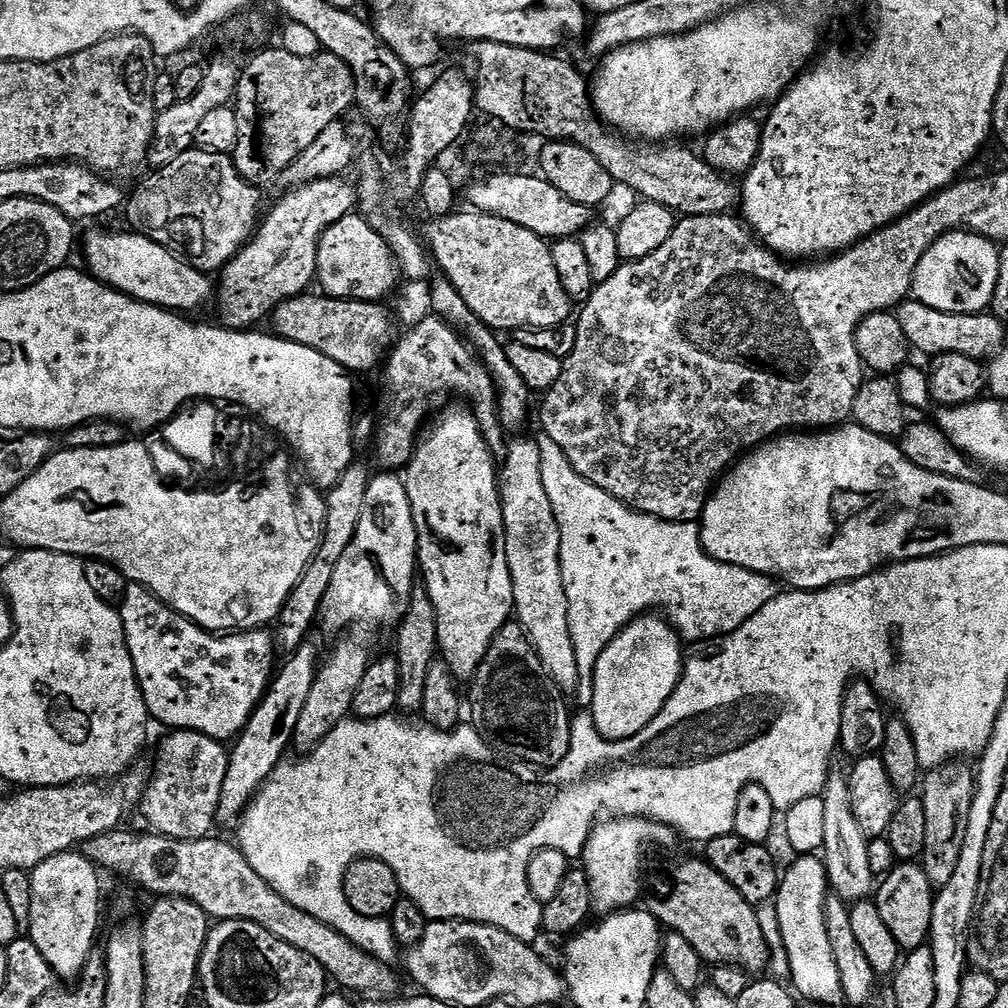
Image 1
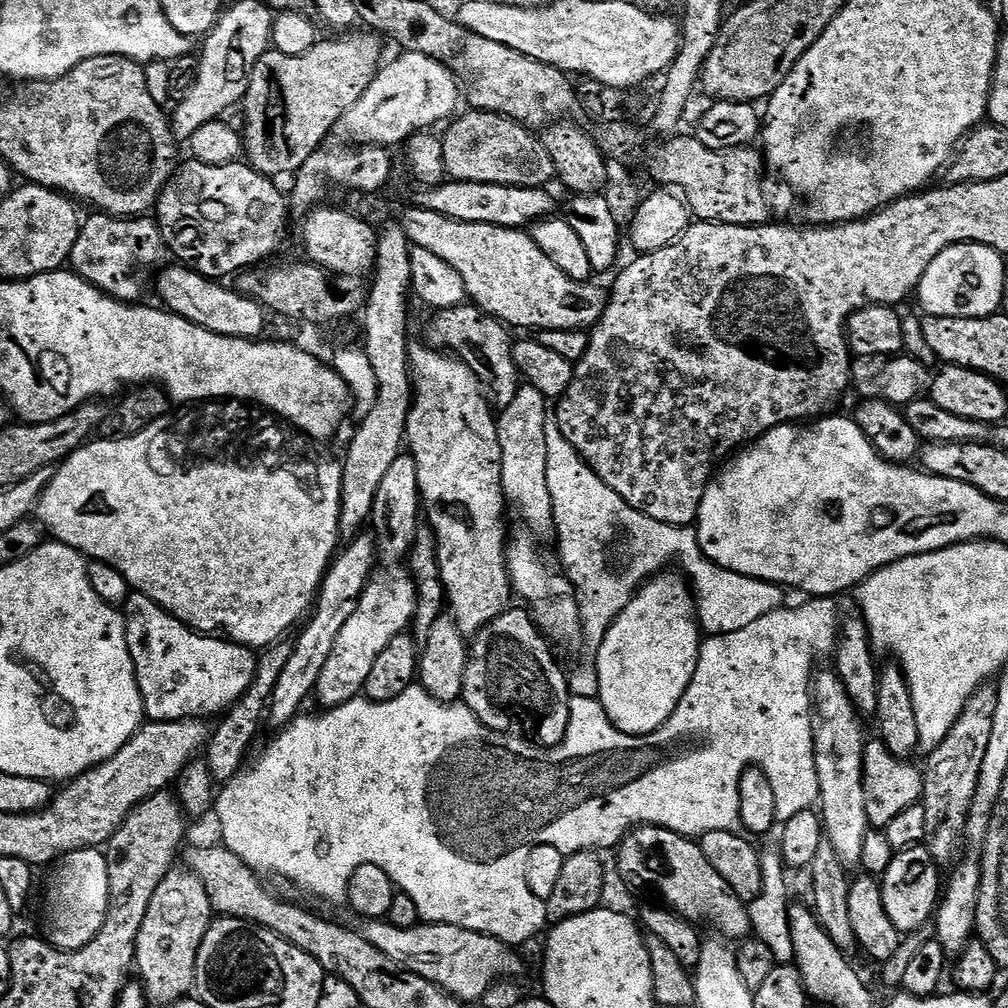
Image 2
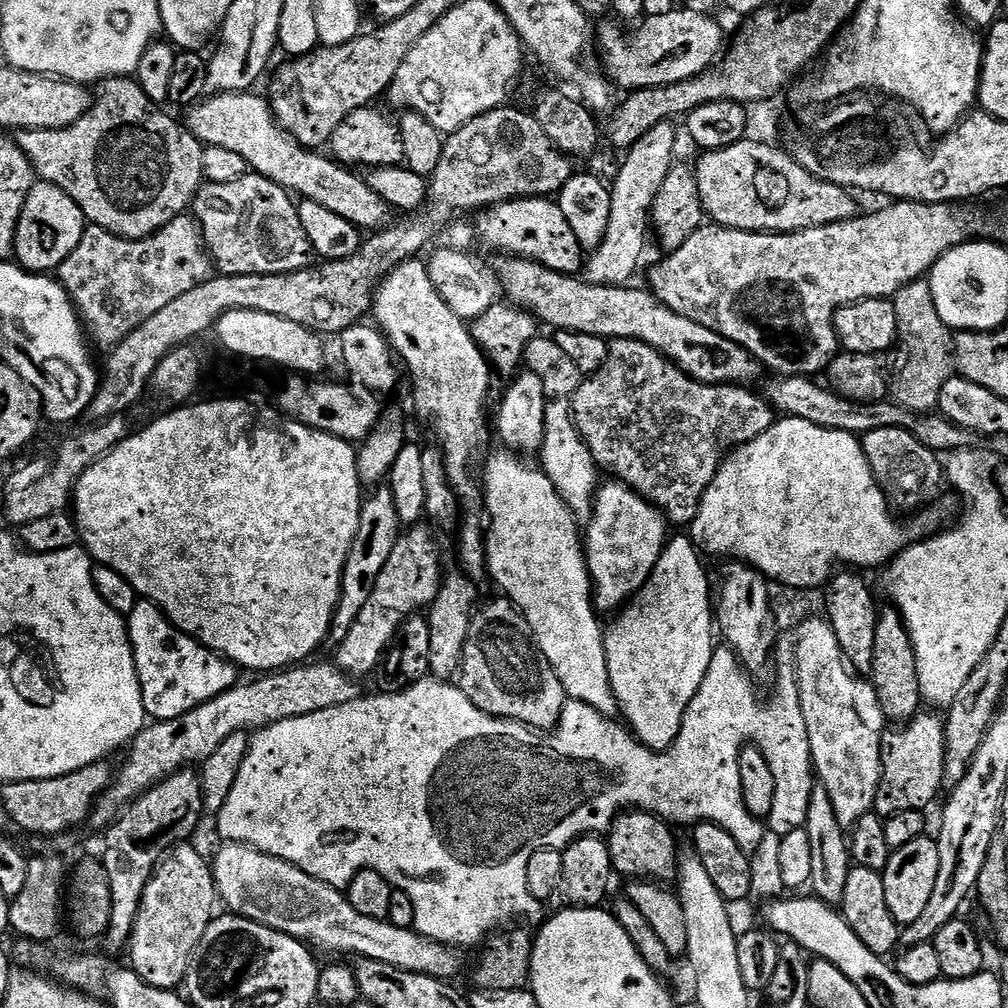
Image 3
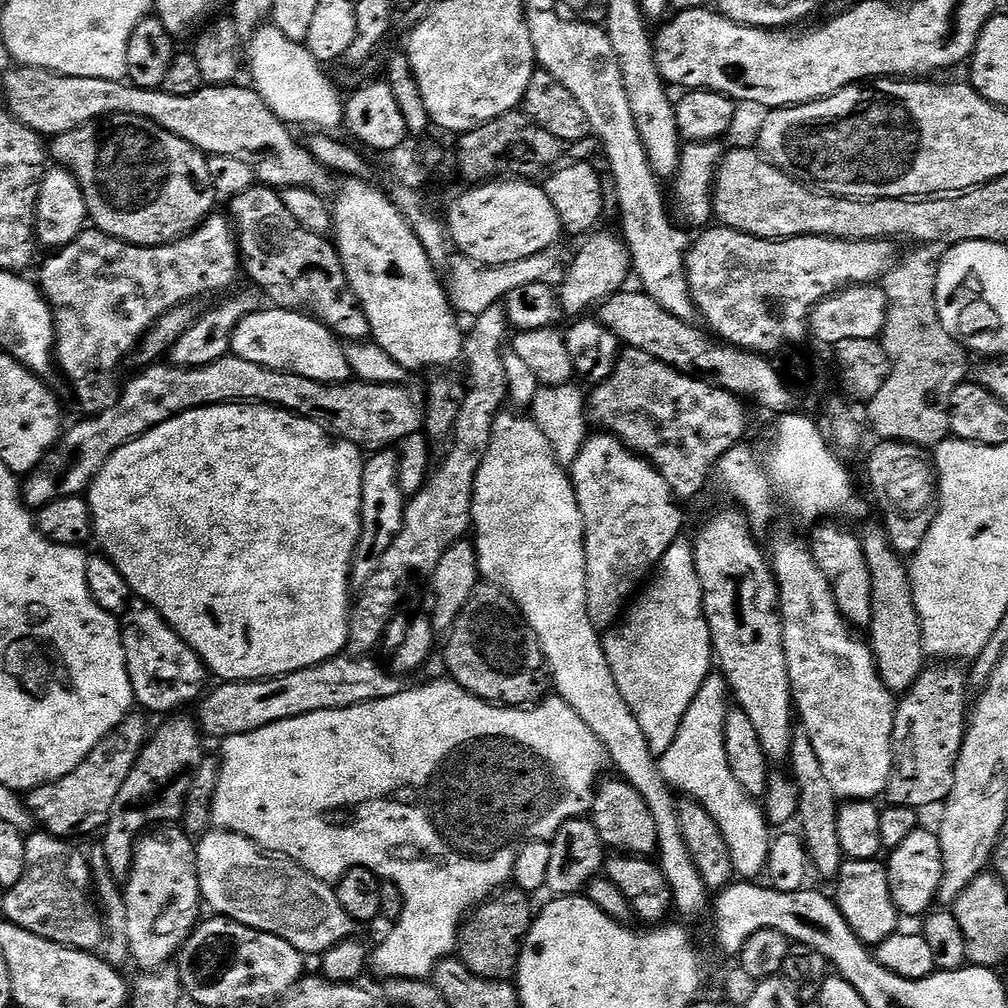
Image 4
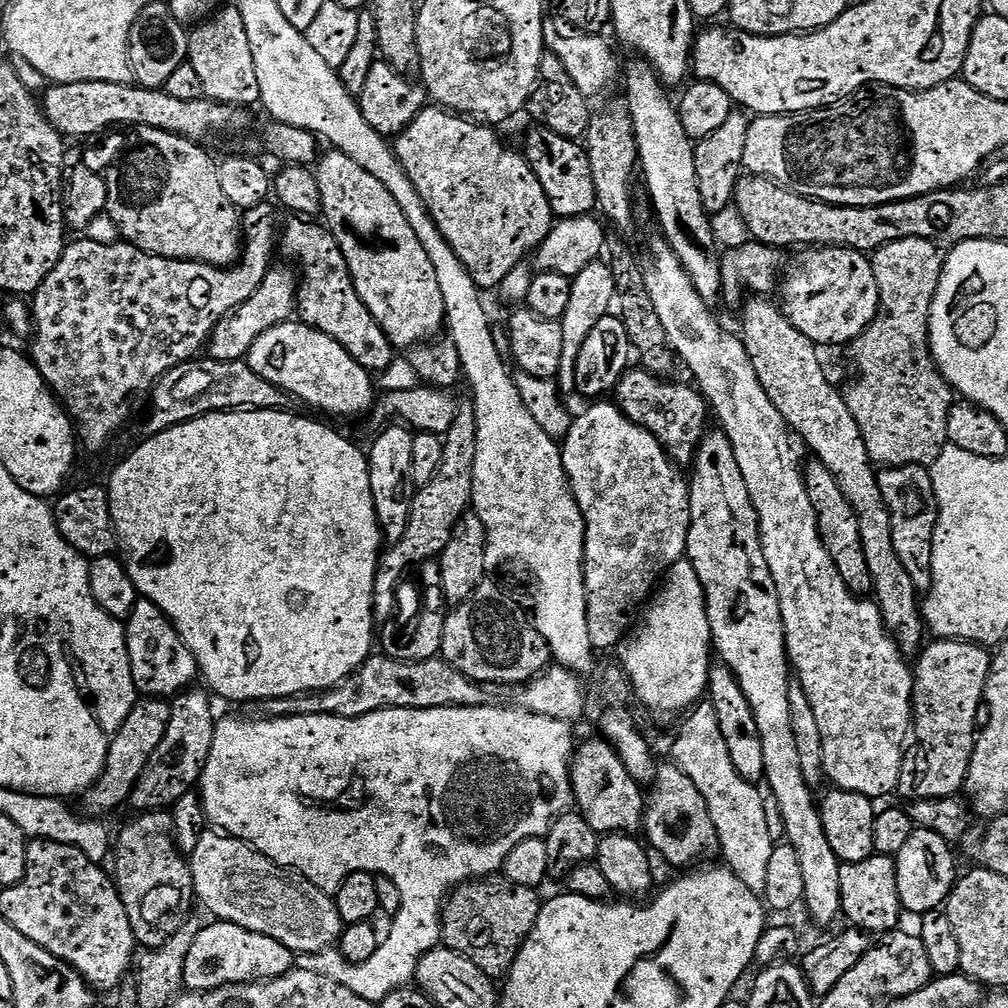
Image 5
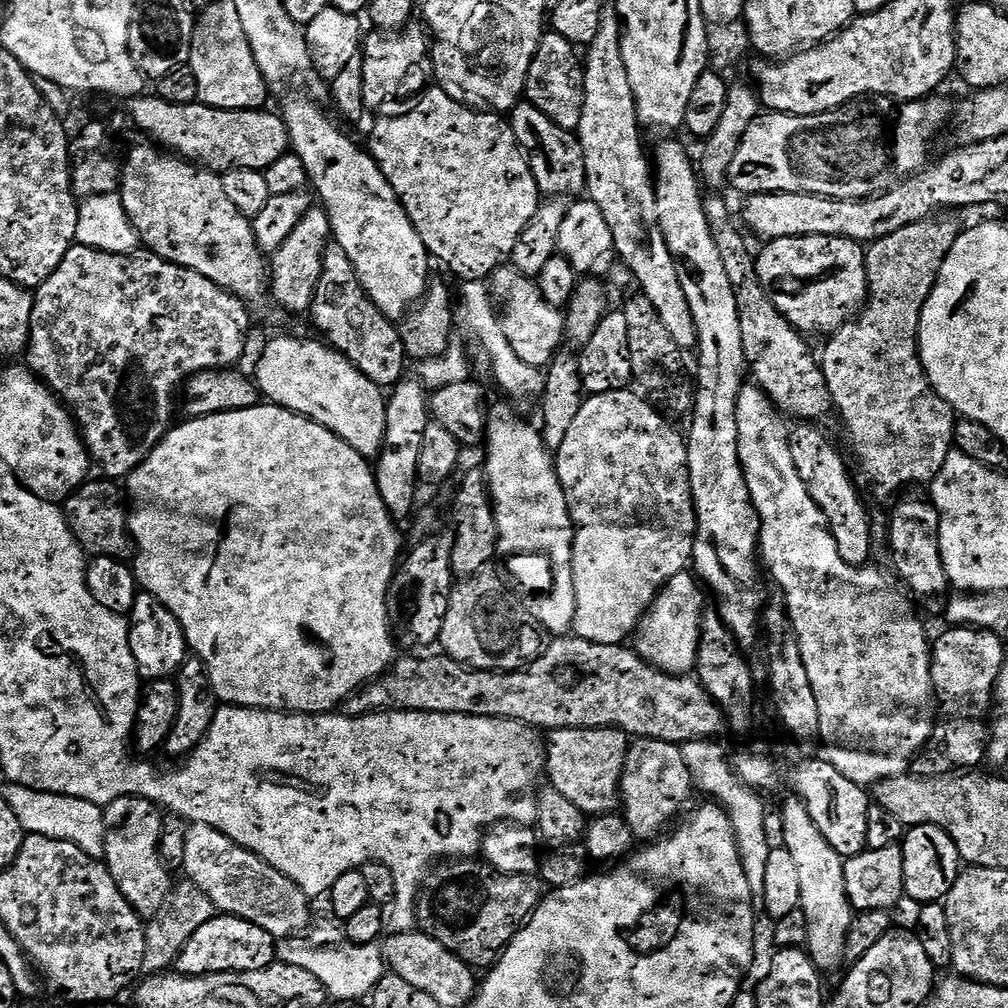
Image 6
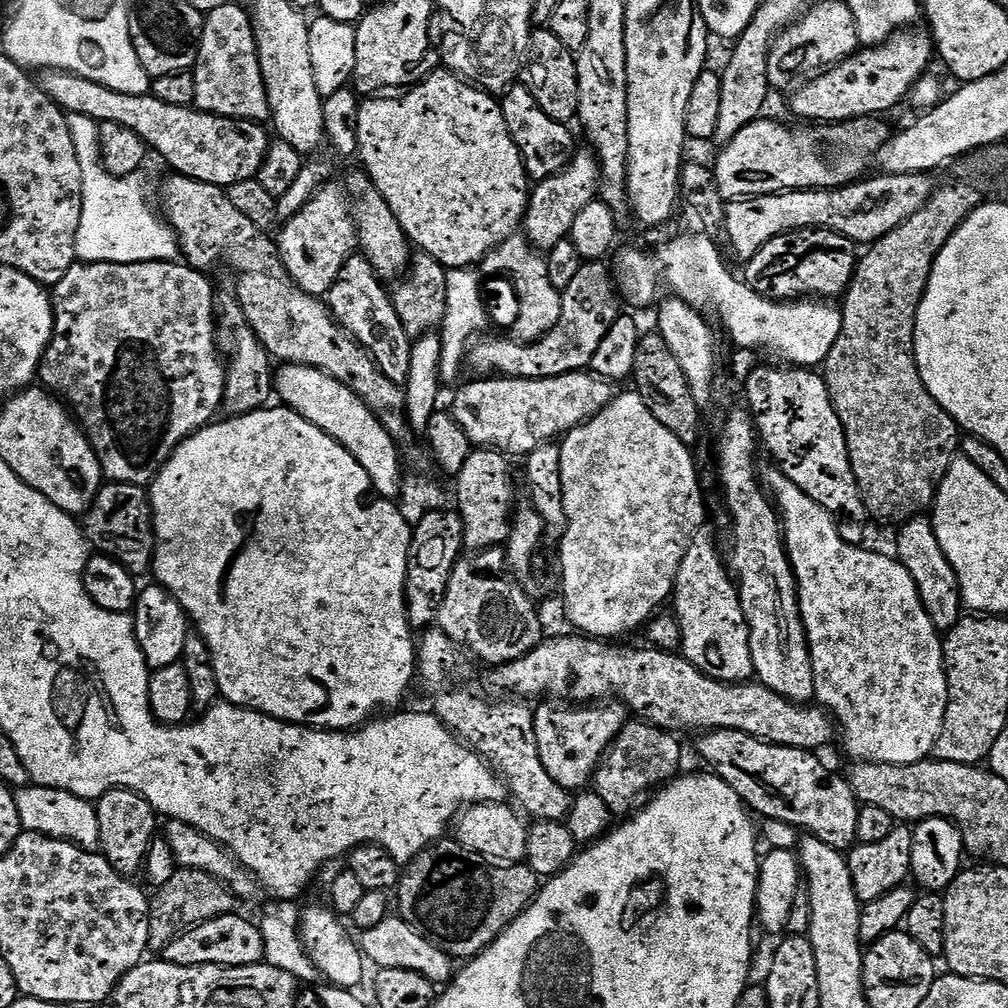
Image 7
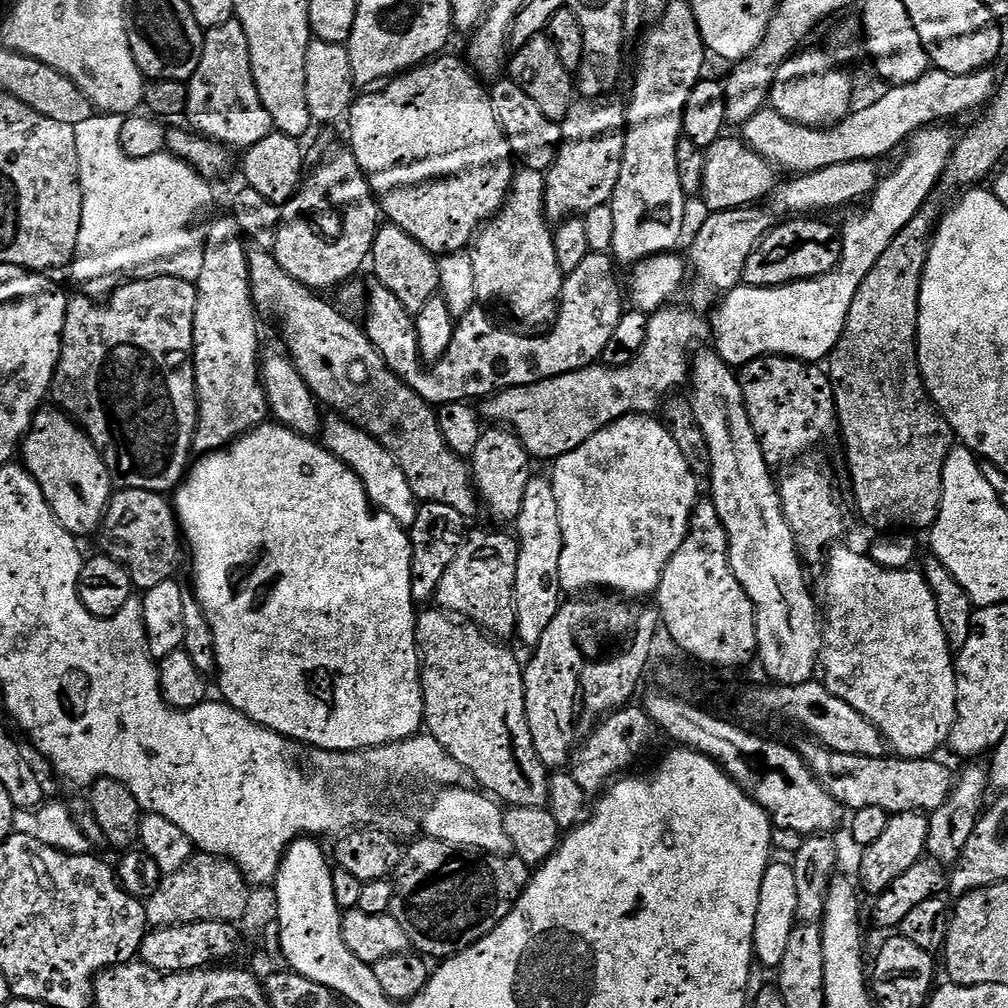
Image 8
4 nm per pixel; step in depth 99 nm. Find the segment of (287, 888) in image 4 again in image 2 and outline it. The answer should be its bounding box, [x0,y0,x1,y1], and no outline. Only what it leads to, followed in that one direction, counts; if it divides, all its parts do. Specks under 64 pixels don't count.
[363,918,520,1002]

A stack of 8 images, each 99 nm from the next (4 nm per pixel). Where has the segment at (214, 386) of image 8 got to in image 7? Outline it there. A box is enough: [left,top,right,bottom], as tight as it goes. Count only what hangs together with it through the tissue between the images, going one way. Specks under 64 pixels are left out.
[218,295,274,416]

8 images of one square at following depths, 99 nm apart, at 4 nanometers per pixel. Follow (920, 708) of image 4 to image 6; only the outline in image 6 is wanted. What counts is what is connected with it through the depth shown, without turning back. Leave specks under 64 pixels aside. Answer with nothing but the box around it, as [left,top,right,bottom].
[910,626,1006,776]

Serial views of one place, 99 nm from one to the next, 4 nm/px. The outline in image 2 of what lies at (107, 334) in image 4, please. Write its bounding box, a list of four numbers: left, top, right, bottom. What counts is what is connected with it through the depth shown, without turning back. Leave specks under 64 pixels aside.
[70,214,170,302]

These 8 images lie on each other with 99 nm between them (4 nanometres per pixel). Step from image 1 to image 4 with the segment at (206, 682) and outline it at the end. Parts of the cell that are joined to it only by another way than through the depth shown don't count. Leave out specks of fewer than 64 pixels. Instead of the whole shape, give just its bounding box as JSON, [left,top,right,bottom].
[122,606,206,714]

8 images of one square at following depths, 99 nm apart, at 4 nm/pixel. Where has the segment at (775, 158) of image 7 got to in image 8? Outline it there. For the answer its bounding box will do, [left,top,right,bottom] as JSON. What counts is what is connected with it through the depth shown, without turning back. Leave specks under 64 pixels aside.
[702,138,777,213]

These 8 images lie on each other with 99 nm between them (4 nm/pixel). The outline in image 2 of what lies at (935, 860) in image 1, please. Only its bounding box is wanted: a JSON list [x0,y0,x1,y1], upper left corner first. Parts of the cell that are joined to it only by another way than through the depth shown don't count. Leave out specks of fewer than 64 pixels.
[922,686,998,866]

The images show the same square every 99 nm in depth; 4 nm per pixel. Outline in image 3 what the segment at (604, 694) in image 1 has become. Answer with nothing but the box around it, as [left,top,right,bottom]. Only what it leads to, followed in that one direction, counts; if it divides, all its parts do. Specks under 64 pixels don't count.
[604,534,714,752]

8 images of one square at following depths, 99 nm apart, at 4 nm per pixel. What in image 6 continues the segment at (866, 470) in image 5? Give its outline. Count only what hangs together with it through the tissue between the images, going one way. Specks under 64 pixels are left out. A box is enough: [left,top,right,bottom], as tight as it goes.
[703,194,833,422]

